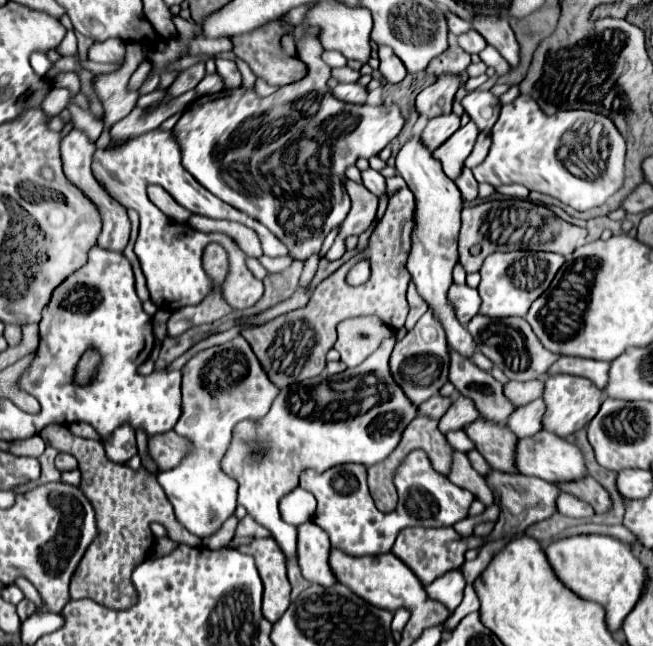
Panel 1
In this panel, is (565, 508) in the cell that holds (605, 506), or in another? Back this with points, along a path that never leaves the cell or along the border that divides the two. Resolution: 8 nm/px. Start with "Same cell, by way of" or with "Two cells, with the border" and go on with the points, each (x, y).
Two cells, with the border (561, 491), (573, 493), (573, 496), (576, 496), (577, 498), (579, 498), (579, 500), (587, 502), (587, 504), (590, 504), (595, 509), (596, 514)

